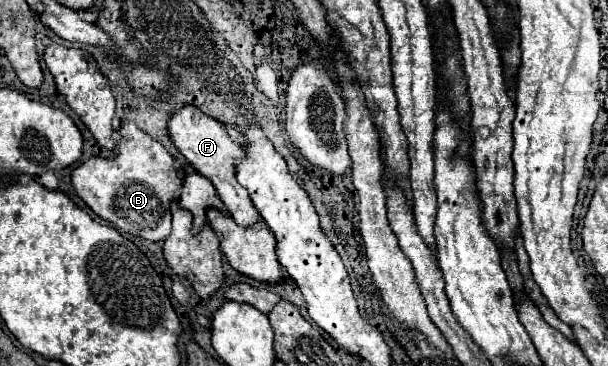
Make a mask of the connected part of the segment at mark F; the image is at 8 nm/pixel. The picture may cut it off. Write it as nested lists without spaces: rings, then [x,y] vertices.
[[[186,105],[172,115],[172,119],[168,121],[168,131],[170,131],[174,145],[188,159],[188,163],[216,187],[218,197],[222,199],[222,203],[226,205],[226,209],[230,211],[234,221],[242,227],[252,227],[254,223],[258,223],[260,215],[254,209],[248,191],[236,181],[236,165],[240,159],[246,157],[244,149],[230,139],[230,135],[224,131],[224,127],[216,119],[198,111],[198,107]]]

